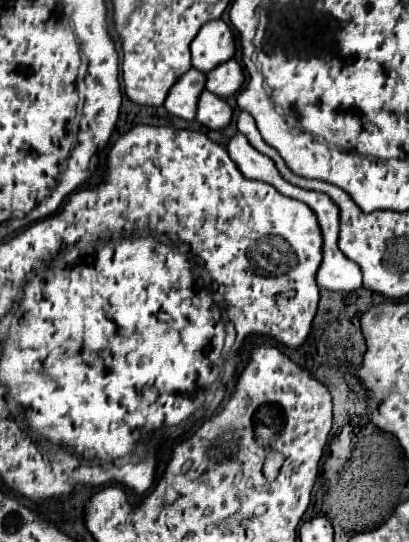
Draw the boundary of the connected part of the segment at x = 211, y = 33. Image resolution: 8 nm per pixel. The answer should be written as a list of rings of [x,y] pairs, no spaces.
[[[209,21],[201,27],[191,43],[193,67],[209,73],[215,65],[221,65],[235,57],[235,37],[233,31],[221,21]]]

